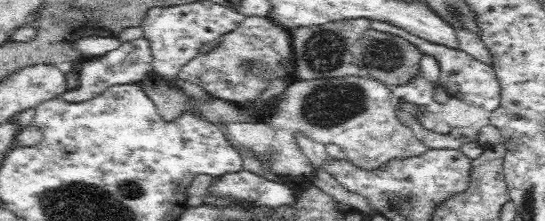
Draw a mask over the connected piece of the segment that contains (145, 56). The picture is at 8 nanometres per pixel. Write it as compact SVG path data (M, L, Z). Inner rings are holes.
M143 37L122 42L119 49L99 56L98 59L93 59L93 61L83 60L79 67L75 69L79 74L79 85L72 90L65 91L60 97L68 103L84 103L85 101L90 101L90 99L95 99L97 95L101 95L112 85L134 81L148 82L153 76L153 54L150 45L151 40Z

